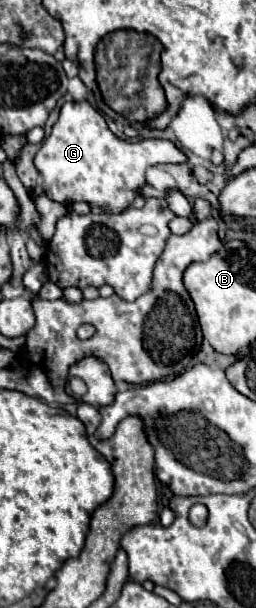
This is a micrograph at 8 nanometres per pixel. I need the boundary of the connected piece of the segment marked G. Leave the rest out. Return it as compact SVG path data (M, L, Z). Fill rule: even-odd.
M90 101L64 103L52 133L42 141L34 157L34 165L44 179L44 193L52 201L84 201L90 207L100 207L104 213L122 213L130 209L138 195L138 187L146 185L148 167L186 161L186 153L168 139L142 139L132 143L116 137Z

